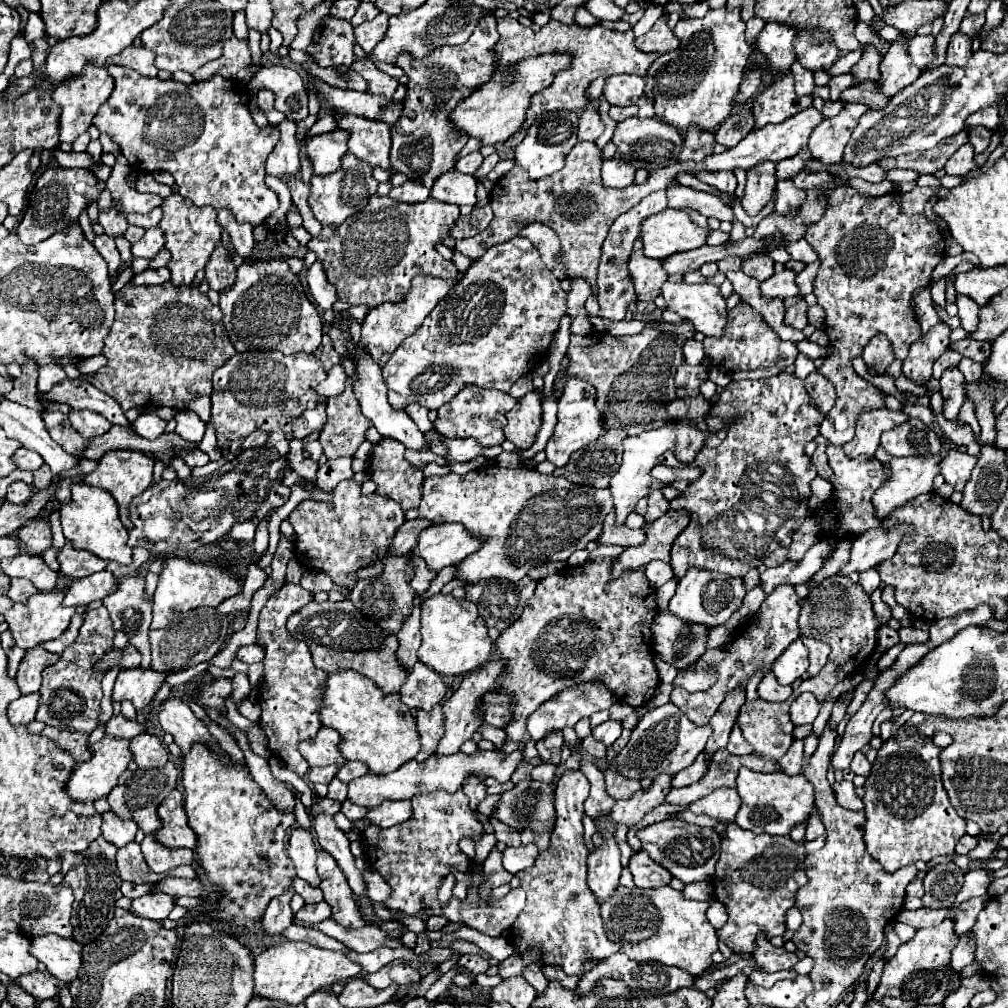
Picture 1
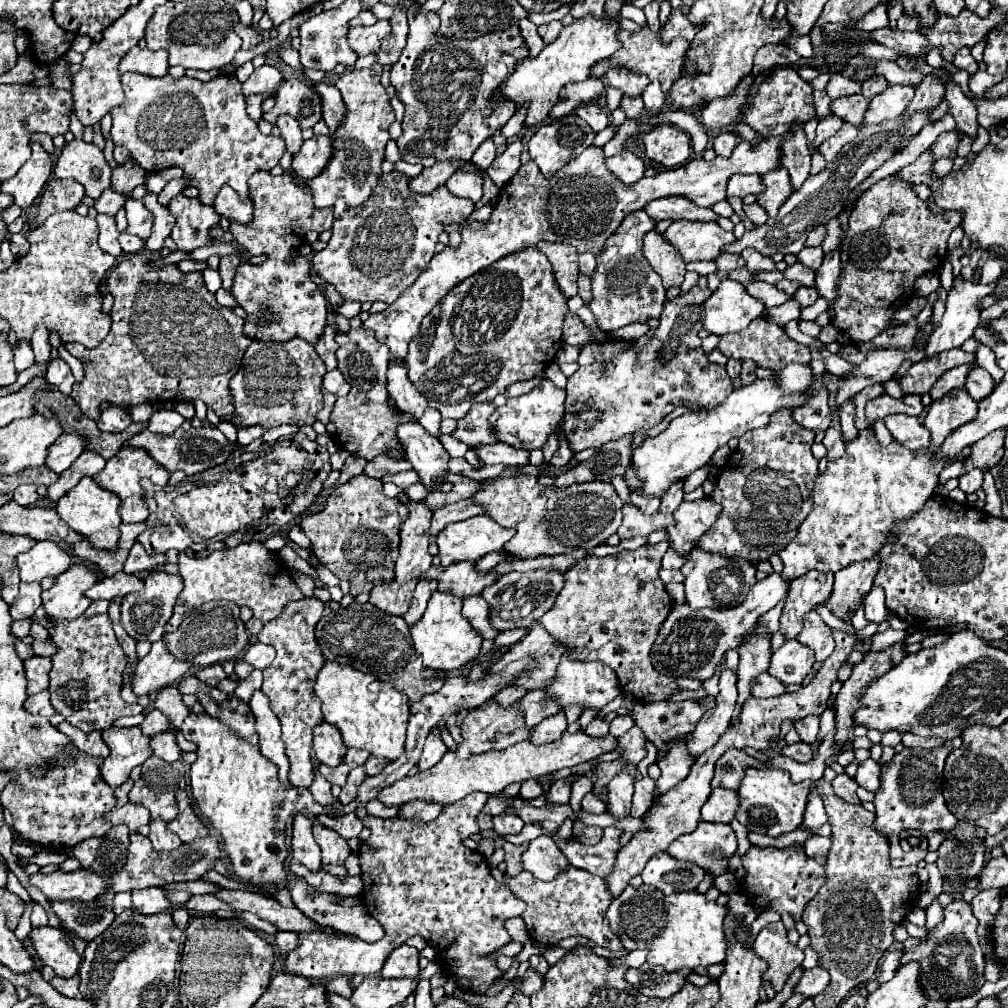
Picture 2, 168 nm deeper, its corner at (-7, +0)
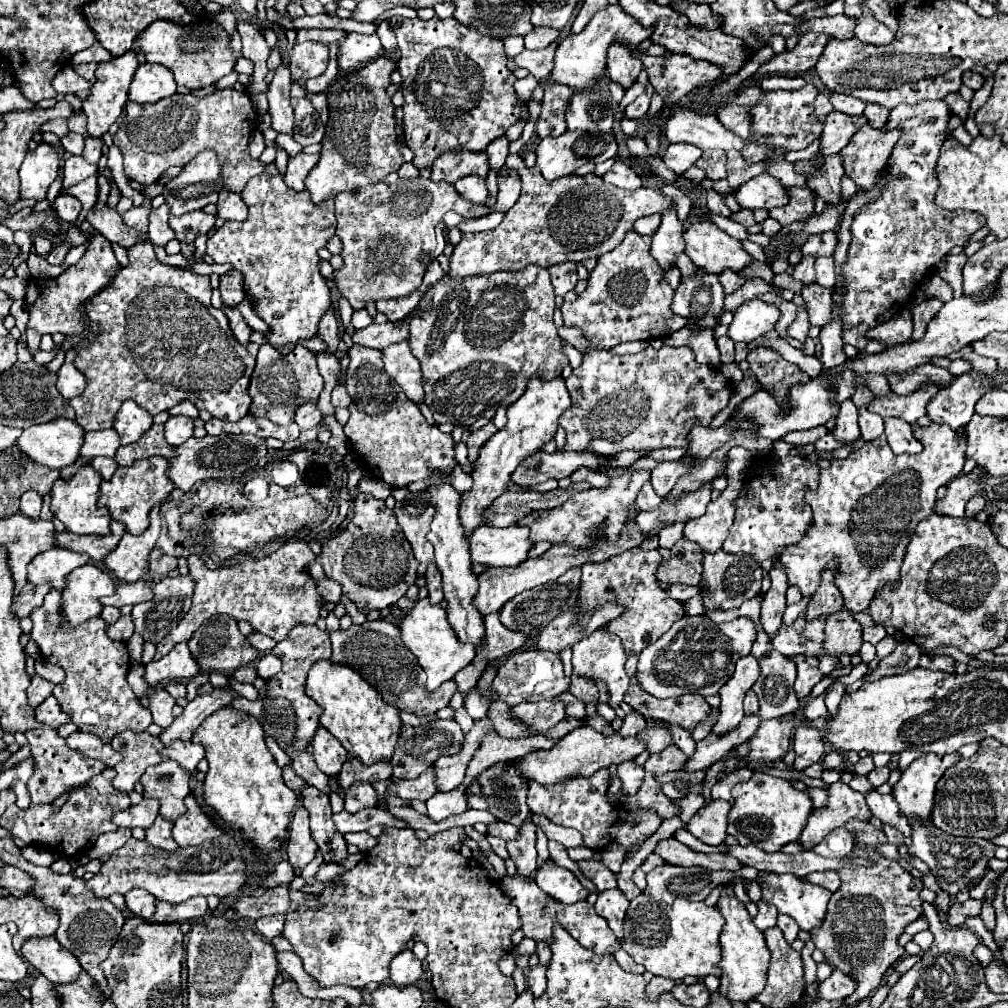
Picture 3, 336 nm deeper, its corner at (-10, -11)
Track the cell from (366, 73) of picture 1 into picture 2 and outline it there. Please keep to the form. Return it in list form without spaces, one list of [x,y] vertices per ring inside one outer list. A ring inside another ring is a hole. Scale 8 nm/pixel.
[[[373,64],[365,70],[345,70],[335,82],[335,86],[341,90],[349,114],[343,128],[333,134],[335,148],[339,148],[339,152],[333,154],[333,160],[327,164],[325,172],[307,180],[309,188],[313,190],[317,208],[331,208],[339,198],[345,200],[347,208],[363,206],[383,174],[381,162],[385,158],[385,144],[389,140],[389,126],[395,122],[395,112],[389,104],[387,90],[379,82],[381,72],[383,68],[379,64]]]

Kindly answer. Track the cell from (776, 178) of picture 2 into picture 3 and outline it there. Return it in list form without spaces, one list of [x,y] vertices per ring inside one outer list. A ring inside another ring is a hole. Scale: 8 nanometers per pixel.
[[[808,185],[792,187],[790,191],[792,191],[790,203],[770,211],[770,217],[776,219],[780,225],[790,225],[794,221],[808,221],[814,215],[816,191],[812,187],[808,187]]]

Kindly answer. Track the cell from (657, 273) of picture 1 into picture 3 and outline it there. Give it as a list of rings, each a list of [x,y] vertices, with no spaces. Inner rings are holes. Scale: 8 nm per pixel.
[[[676,209],[662,211],[662,223],[652,235],[652,257],[660,263],[662,269],[672,267],[674,259],[684,251],[684,225],[676,217]]]

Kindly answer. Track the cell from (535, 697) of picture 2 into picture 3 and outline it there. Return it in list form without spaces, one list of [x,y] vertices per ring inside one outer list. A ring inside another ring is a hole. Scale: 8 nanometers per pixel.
[[[566,693],[562,695],[560,699],[564,699],[564,705],[566,705],[566,715],[570,717],[578,717],[578,719],[584,719],[586,717],[586,703],[578,697],[574,697],[572,693]]]

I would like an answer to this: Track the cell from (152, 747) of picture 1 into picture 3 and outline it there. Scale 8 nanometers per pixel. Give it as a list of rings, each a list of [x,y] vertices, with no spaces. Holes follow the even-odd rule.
[[[174,741],[168,747],[164,747],[162,755],[178,761],[188,771],[196,771],[196,765],[204,759],[204,747],[192,741]]]

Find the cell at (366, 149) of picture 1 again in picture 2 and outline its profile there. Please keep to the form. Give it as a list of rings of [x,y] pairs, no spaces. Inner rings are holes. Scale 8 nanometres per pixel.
[[[319,82],[315,86],[315,90],[323,98],[323,120],[329,126],[329,134],[335,134],[337,128],[347,118],[347,106],[345,106],[345,102],[341,98],[341,92],[333,84],[325,84],[325,82]]]

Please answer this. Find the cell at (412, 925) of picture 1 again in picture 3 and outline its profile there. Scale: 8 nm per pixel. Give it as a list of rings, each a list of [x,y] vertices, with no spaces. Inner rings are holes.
[[[410,949],[398,953],[390,963],[390,981],[394,985],[412,985],[422,975],[422,961]]]

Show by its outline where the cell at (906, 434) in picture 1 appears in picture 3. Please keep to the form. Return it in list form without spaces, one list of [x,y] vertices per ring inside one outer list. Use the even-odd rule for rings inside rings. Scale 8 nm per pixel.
[[[886,417],[884,419],[886,425],[886,437],[888,437],[888,445],[892,447],[892,451],[896,455],[908,453],[908,455],[916,455],[922,451],[922,445],[914,439],[912,435],[912,427],[904,421],[904,419],[896,419],[896,417]]]

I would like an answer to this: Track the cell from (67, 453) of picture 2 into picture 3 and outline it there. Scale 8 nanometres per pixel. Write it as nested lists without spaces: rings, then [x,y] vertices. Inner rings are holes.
[[[112,429],[94,431],[94,433],[86,433],[80,455],[82,457],[96,457],[96,455],[114,457],[118,447],[120,447],[120,435],[116,431],[112,431]]]

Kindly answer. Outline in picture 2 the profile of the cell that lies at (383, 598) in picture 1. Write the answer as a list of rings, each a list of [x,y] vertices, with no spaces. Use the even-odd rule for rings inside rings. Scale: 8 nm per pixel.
[[[411,502],[409,506],[409,518],[403,522],[401,526],[401,544],[399,544],[399,558],[395,564],[395,578],[393,582],[381,582],[377,584],[371,594],[369,594],[369,602],[373,606],[377,606],[379,610],[387,612],[387,614],[395,614],[395,616],[405,616],[409,606],[411,606],[411,598],[413,598],[413,590],[417,586],[417,582],[421,580],[421,576],[429,570],[431,566],[431,554],[429,554],[429,520],[431,520],[431,510],[425,506],[425,502]]]

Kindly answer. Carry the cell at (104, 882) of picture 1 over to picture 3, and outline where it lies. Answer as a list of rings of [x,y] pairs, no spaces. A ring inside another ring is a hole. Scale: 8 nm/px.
[[[118,829],[114,833],[104,833],[98,837],[98,841],[94,843],[94,847],[88,851],[90,859],[100,859],[104,863],[104,859],[108,859],[108,855],[112,855],[112,851],[120,849],[128,839],[132,837],[130,829]]]

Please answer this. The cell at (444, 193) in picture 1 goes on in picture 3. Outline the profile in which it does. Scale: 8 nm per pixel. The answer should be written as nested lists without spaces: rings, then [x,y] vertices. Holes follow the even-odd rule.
[[[468,175],[468,177],[462,177],[454,183],[456,191],[466,197],[468,201],[472,203],[486,203],[488,199],[488,189],[486,189],[486,181],[478,175]]]

